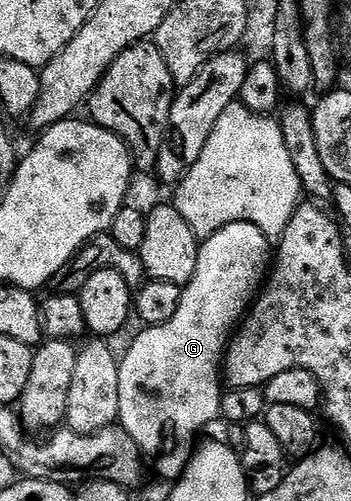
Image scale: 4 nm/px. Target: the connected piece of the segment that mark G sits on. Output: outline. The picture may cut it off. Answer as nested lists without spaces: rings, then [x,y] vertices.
[[[243,220],[228,224],[225,228],[211,233],[200,245],[194,278],[189,284],[183,285],[174,318],[170,318],[170,322],[165,324],[154,324],[140,330],[144,332],[137,334],[136,341],[129,346],[128,353],[119,361],[119,427],[125,428],[130,438],[134,438],[141,453],[149,461],[160,460],[162,471],[179,473],[191,459],[191,453],[197,443],[196,435],[207,424],[214,423],[216,416],[218,420],[221,415],[224,353],[228,351],[229,343],[238,325],[261,291],[270,271],[270,261],[273,256],[273,241],[257,224]]]

